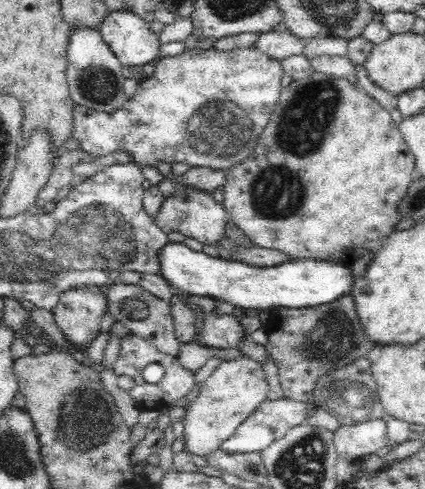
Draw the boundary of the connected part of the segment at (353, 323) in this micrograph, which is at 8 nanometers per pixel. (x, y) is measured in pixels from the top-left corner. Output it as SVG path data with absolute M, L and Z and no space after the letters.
M348 294L331 304L314 308L280 307L271 314L265 326L269 336L265 347L278 367L284 397L312 404L313 388L320 376L351 363L375 346L371 340L367 340L355 307L352 296Z

